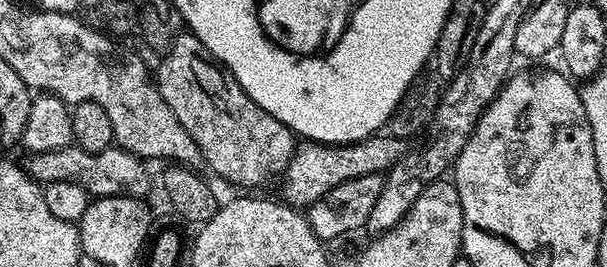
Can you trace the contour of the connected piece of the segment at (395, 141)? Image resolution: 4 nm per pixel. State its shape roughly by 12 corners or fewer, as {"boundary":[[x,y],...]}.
{"boundary":[[406,139],[302,141],[282,201],[306,209],[345,180],[386,173]]}

